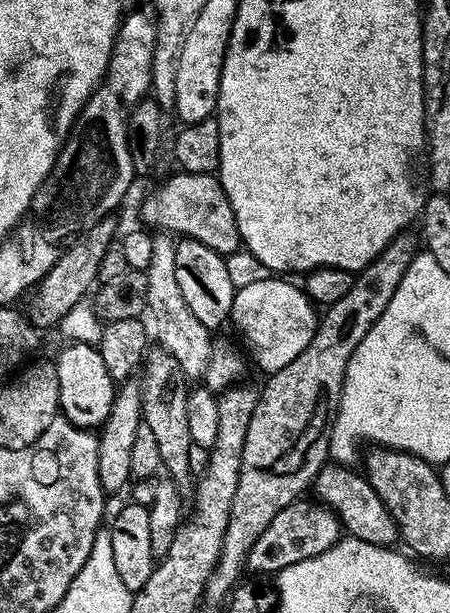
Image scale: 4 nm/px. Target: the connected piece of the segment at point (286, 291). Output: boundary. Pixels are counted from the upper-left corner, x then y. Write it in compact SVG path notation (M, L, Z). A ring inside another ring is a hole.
M280 276L251 283L234 293L231 323L257 351L256 362L271 374L290 364L308 346L318 326L319 315L305 291Z

